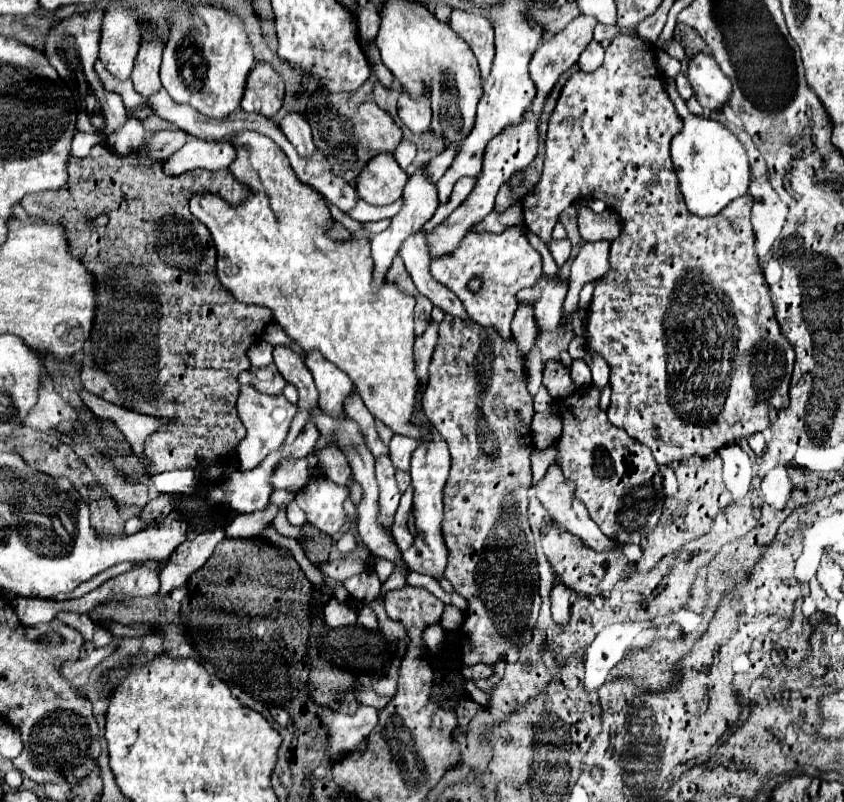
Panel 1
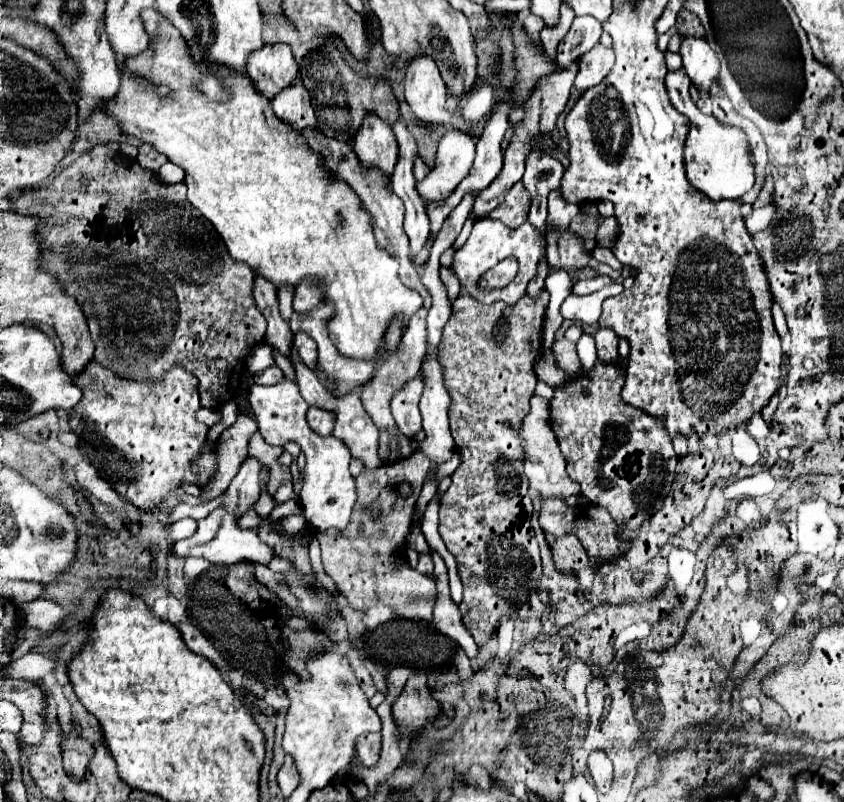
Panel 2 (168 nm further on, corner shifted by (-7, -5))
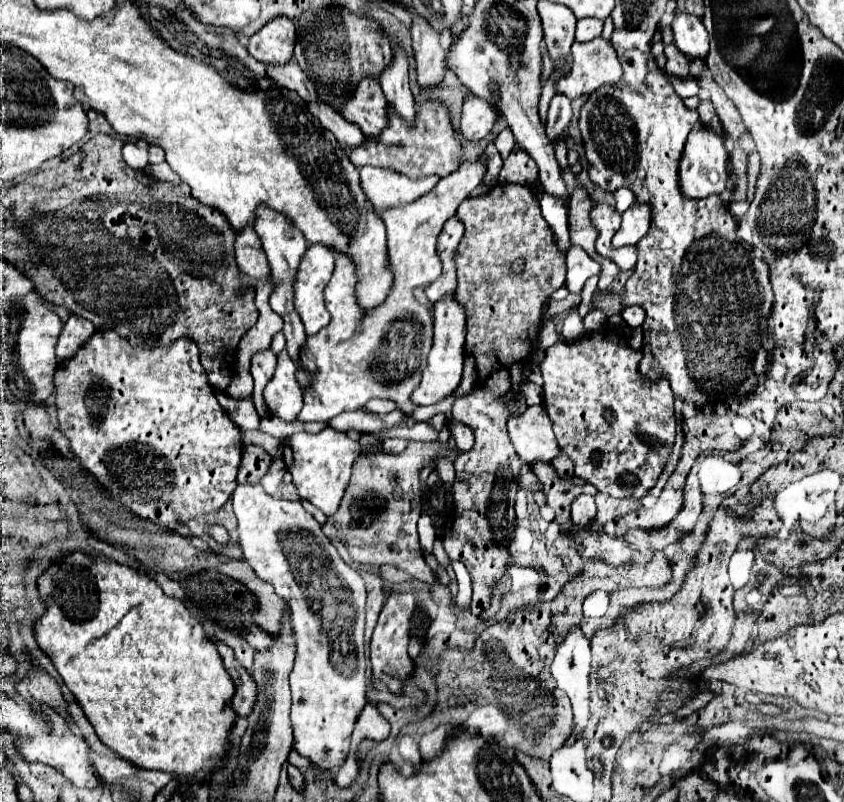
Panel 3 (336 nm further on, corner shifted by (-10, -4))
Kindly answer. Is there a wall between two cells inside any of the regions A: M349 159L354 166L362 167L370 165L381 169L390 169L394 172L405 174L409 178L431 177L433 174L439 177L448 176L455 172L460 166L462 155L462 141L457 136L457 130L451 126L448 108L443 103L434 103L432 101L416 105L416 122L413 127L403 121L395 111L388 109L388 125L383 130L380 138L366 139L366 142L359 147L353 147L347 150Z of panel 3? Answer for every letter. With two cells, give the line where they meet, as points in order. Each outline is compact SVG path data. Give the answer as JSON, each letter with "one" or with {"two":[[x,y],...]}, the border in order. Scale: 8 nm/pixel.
{"A":"one"}

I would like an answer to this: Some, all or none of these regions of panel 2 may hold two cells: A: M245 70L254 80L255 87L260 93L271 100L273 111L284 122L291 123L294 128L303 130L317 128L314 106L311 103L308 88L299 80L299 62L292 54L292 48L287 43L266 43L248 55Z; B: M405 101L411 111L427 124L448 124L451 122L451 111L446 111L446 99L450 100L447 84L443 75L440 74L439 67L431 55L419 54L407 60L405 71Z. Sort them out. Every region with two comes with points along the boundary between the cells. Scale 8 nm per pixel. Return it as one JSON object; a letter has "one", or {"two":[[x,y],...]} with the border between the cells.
{"A":{"two":[[297,80],[279,90],[271,100]]},"B":"one"}

